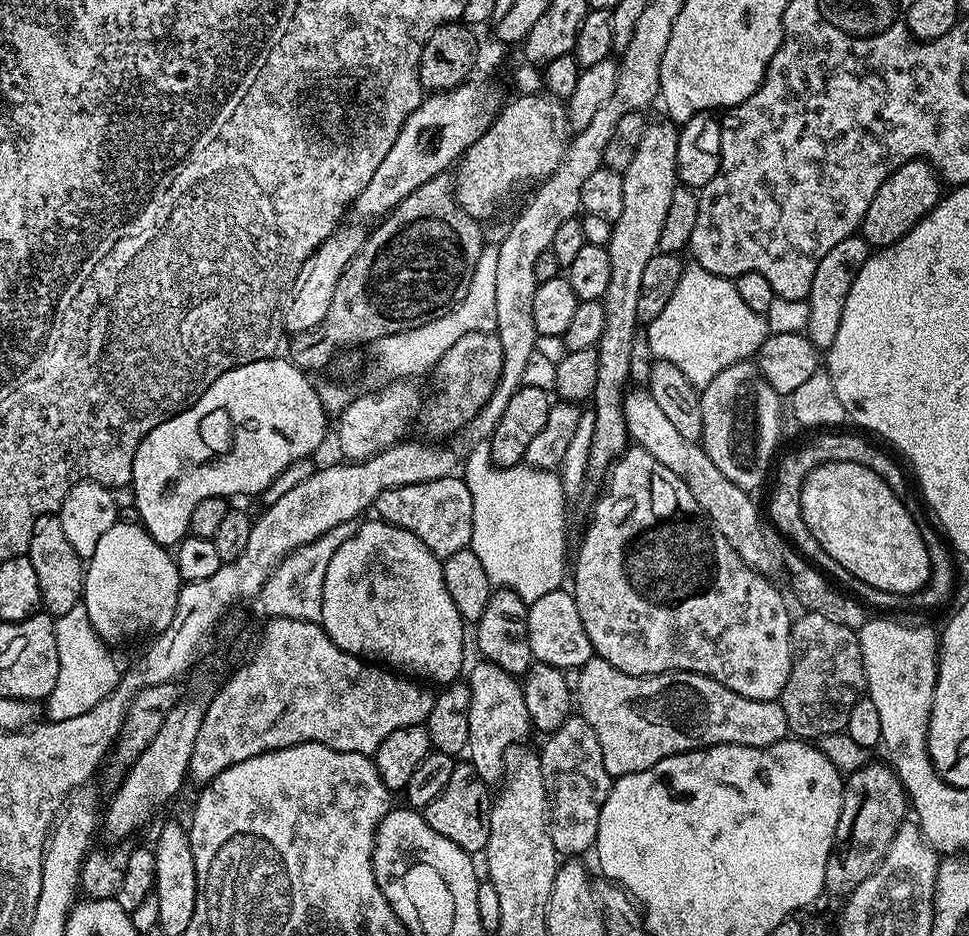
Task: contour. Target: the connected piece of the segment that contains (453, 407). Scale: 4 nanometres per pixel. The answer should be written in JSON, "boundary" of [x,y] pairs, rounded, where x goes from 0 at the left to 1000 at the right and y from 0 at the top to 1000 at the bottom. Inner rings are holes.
{"boundary":[[[486,355],[473,361],[450,388],[450,420],[441,424],[436,436],[438,457],[446,468],[466,466],[482,457],[483,452],[502,434],[518,400],[518,365],[511,355]],[[446,465],[446,466],[445,466]]]}

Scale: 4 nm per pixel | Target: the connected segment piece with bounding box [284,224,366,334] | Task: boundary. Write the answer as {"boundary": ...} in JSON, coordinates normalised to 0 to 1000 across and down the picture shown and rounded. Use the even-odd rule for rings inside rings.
{"boundary":[[[363,239],[360,244],[348,243],[346,248],[340,249],[336,255],[325,265],[312,280],[312,288],[308,288],[305,307],[302,308],[300,316],[297,317],[297,325],[293,329],[293,353],[294,356],[304,357],[318,355],[327,350],[336,340],[336,331],[341,331],[341,322],[345,319],[345,306],[349,306],[349,297],[357,288],[357,284],[372,269],[378,255],[377,245]]]}

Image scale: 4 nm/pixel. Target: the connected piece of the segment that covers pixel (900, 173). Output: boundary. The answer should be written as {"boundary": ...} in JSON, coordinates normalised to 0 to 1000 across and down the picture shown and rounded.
{"boundary":[[[940,171],[935,173],[927,182],[906,199],[898,221],[891,230],[885,248],[892,253],[897,266],[907,267],[927,259],[945,238],[960,229],[964,220],[972,213],[972,193],[966,187],[965,179],[957,171]]]}

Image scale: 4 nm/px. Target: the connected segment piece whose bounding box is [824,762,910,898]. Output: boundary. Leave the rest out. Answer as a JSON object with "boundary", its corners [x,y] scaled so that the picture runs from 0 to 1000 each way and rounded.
{"boundary":[[[897,814],[883,825],[874,826],[871,835],[871,851],[869,853],[869,870],[865,874],[863,894],[859,901],[857,917],[852,917],[850,948],[856,954],[859,952],[861,956],[867,957],[866,959],[874,958],[876,953],[880,953],[885,946],[894,942],[894,938],[898,938],[898,934],[904,932],[904,926],[910,921],[923,891],[929,886],[930,880],[934,879],[933,866],[936,869],[938,863],[939,859],[935,854],[933,842],[915,815]]]}

